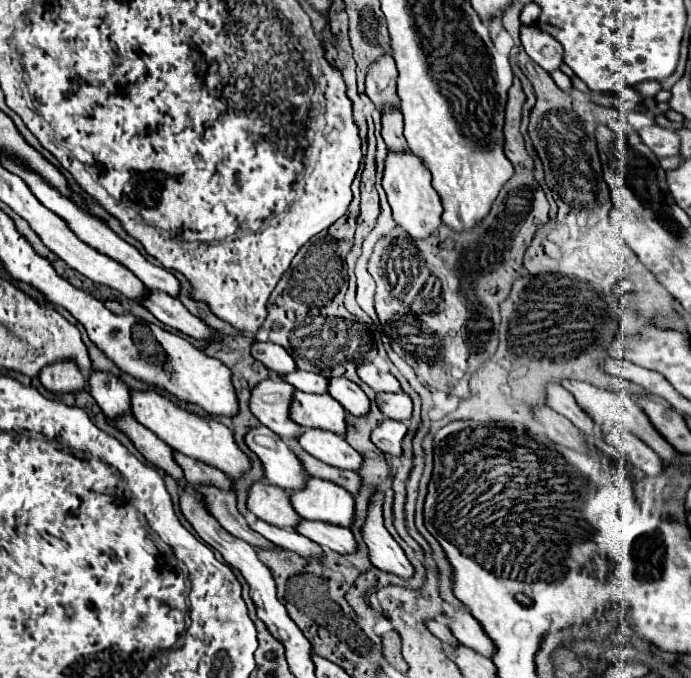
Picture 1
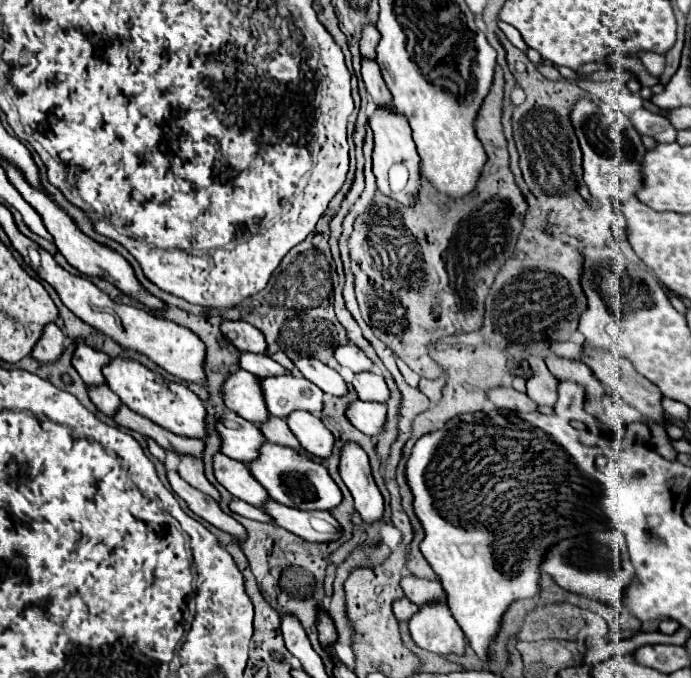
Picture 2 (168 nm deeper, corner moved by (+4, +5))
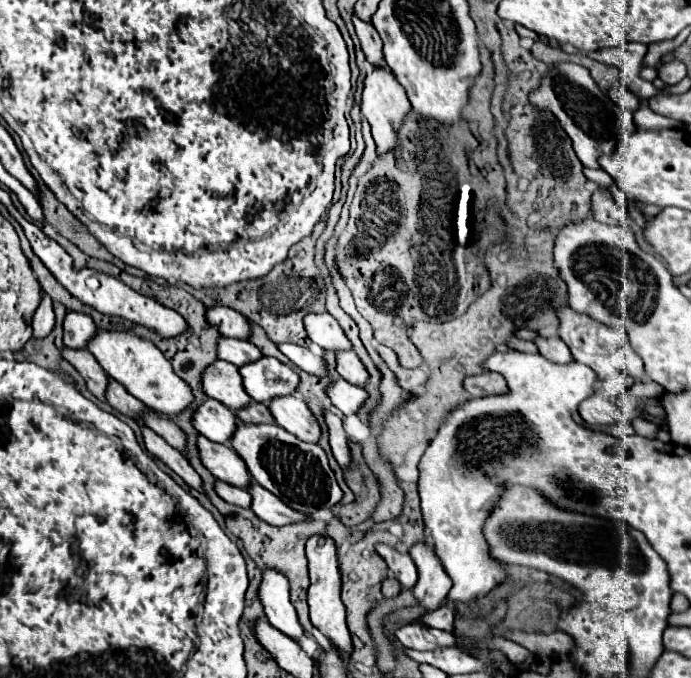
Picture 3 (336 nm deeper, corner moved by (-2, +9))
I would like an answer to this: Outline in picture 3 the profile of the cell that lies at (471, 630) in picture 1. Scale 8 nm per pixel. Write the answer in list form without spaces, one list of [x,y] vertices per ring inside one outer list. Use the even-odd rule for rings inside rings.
[[[376,545],[376,551],[388,563],[392,575],[402,583],[404,589],[414,589],[418,583],[418,569],[408,553],[400,553],[388,545]]]

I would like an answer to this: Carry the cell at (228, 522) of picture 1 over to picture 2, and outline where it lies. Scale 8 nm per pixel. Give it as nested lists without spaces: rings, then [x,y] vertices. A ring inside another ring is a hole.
[[[174,451],[174,455],[178,457],[178,473],[184,481],[188,481],[192,487],[200,489],[202,493],[214,497],[216,501],[220,499],[218,491],[214,489],[214,485],[204,477],[204,465],[202,465],[202,459],[200,457],[194,457],[194,455],[186,455],[186,453],[178,453]]]

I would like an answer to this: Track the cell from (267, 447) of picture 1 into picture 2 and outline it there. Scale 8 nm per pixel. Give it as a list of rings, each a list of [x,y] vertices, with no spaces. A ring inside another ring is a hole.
[[[226,411],[220,423],[216,423],[216,431],[222,441],[220,453],[234,457],[236,461],[242,461],[246,465],[258,457],[264,435],[254,423],[242,419],[232,411]]]

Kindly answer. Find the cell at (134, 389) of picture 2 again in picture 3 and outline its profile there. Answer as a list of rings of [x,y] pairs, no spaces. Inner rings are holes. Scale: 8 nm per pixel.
[[[98,331],[98,335],[90,343],[90,353],[112,379],[126,387],[130,395],[158,413],[176,417],[194,401],[190,385],[172,371],[172,365],[170,361],[166,361],[162,351],[146,339],[124,331]]]

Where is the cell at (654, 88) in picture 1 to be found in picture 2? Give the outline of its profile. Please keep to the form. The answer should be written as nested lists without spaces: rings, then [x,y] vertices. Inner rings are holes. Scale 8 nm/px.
[[[638,51],[636,57],[644,63],[644,67],[646,67],[654,77],[658,77],[658,75],[664,71],[664,57],[662,57],[662,55],[652,53],[652,51]]]

